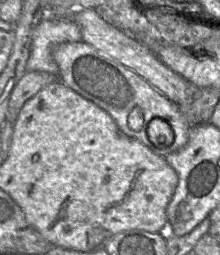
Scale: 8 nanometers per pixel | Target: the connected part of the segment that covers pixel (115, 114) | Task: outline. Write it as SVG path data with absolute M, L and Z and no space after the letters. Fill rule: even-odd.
M83 41L57 45L53 51L53 58L59 68L59 80L106 111L126 136L139 140L154 153L163 157L178 151L188 142L192 126L178 105L133 70L103 55ZM154 118L166 120L171 126L174 141L170 146L160 148L150 141L148 125Z

